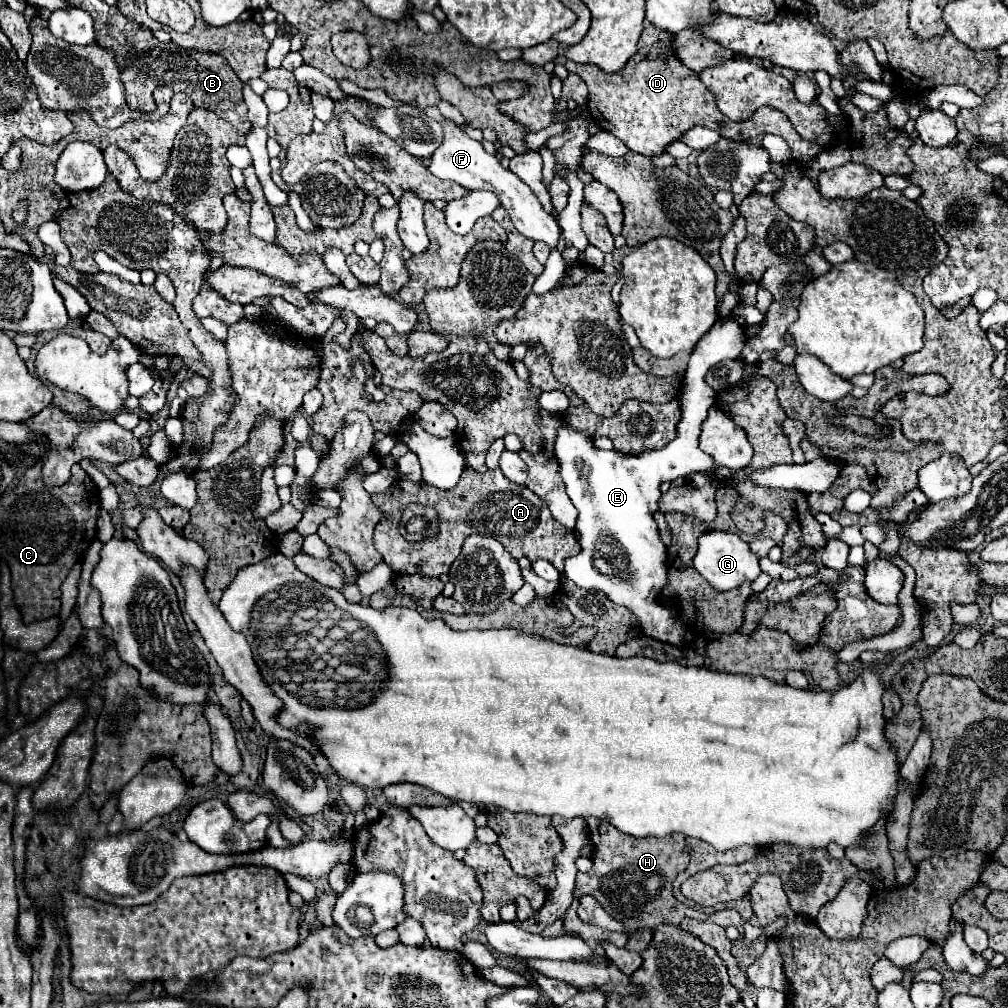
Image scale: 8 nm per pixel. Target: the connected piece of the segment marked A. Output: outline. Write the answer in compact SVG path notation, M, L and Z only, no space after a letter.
M466 467L458 485L452 489L436 489L424 481L406 483L396 479L386 493L372 495L374 505L384 513L386 521L400 525L400 515L408 503L422 503L436 507L440 517L440 533L436 539L422 543L408 543L402 535L374 535L374 545L382 555L384 563L398 575L418 573L426 577L440 577L448 573L450 565L460 553L464 537L470 533L478 535L496 535L496 539L510 551L514 559L526 557L532 563L538 559L550 561L558 571L564 569L564 559L580 553L580 543L574 531L562 527L548 511L546 503L526 489L508 481L500 469L486 471L484 475Z

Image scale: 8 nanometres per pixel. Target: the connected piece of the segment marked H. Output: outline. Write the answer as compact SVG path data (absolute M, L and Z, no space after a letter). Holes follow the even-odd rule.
M592 819L592 821L594 823L590 823L590 839L596 845L596 853L592 857L594 867L592 867L590 873L578 873L576 875L574 901L564 915L564 927L568 931L578 933L584 941L588 941L588 945L592 945L592 949L596 949L596 961L606 959L604 951L600 947L600 941L610 941L616 947L624 947L630 931L638 931L642 927L654 929L662 923L680 925L680 921L684 917L714 921L722 927L734 925L734 927L742 929L744 919L734 909L716 911L712 915L700 915L696 909L686 907L684 903L680 903L672 895L672 881L676 879L678 873L682 873L688 867L688 861L690 861L682 833L672 833L672 835L666 835L666 837L652 837L650 835L650 837L638 839L638 837L620 833L608 821L596 821L596 819ZM584 893L594 895L598 899L598 903L626 903L626 931L622 931L622 933L604 931L602 927L592 927L592 925L586 925L584 921L580 921L578 915L576 915L576 905L578 905L578 897L584 895Z

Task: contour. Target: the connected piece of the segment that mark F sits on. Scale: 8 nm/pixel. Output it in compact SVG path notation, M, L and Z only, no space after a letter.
M432 107L432 109L426 109L424 111L430 119L436 119L442 127L444 127L444 141L442 145L436 149L436 153L432 155L432 161L428 165L428 169L440 177L440 179L450 179L450 181L456 181L458 185L470 189L470 191L476 191L476 189L486 189L486 191L492 191L498 195L498 201L500 205L510 213L510 219L514 223L514 227L518 229L518 233L522 233L524 237L528 239L538 239L538 241L544 241L548 243L550 247L556 247L560 243L560 229L558 229L558 223L554 221L554 217L550 213L546 213L538 201L538 197L534 195L534 191L522 183L510 169L504 169L500 165L500 161L486 153L484 147L470 139L456 123L448 121L442 117L442 113L438 111L438 107Z

